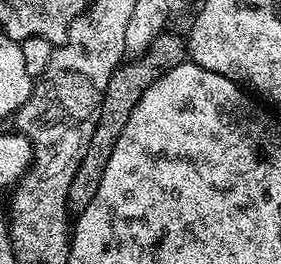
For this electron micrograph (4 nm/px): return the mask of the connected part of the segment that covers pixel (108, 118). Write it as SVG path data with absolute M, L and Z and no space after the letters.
M166 29L157 35L141 55L122 62L113 70L107 81L107 89L103 93L103 105L99 113L99 121L95 125L95 133L91 133L91 141L87 141L87 153L83 153L83 161L79 161L79 169L75 169L75 177L69 190L70 212L79 213L91 205L91 197L99 190L99 181L103 181L103 172L107 169L107 161L111 161L111 149L115 149L115 141L119 141L119 133L127 126L127 117L139 105L139 97L147 93L147 89L161 75L166 75L175 65L186 62L187 43L184 38L172 35Z

